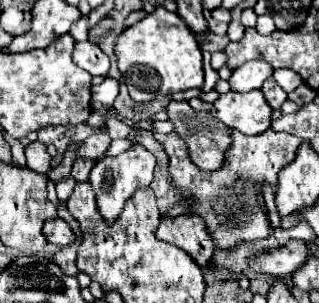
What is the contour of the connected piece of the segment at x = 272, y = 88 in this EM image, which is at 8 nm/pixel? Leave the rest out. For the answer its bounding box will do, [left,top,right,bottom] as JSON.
[261,79,287,109]

